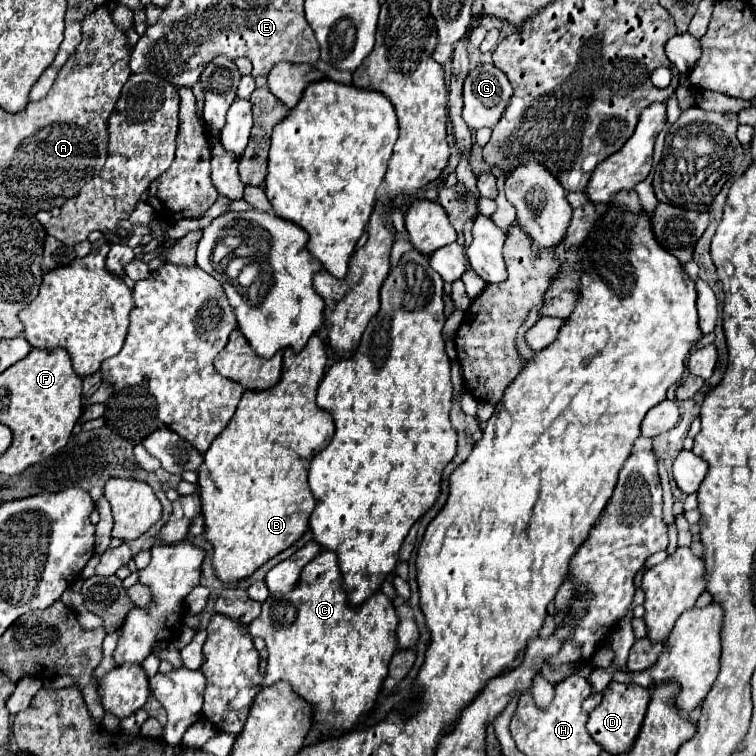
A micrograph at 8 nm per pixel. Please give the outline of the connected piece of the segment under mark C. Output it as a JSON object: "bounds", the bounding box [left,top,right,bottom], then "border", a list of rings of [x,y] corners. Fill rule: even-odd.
{"bounds":[248,550,398,736],"border":[[[322,550],[310,562],[310,566],[302,570],[300,582],[292,592],[272,594],[262,604],[262,614],[248,626],[248,634],[262,636],[270,652],[264,684],[268,686],[280,680],[288,682],[292,690],[298,692],[298,696],[312,706],[314,728],[322,736],[330,736],[332,732],[352,730],[360,718],[366,718],[372,712],[382,682],[388,674],[388,662],[398,648],[396,626],[398,616],[394,612],[394,606],[382,592],[372,594],[362,606],[356,608],[346,602],[336,554],[330,550]]]}

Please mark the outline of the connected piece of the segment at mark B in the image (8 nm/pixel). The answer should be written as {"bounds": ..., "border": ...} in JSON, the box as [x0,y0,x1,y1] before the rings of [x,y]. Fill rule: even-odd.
{"bounds":[198,334,334,584],"border":[[[314,334],[298,354],[284,350],[282,378],[276,386],[260,392],[244,392],[234,418],[224,432],[212,442],[198,470],[198,486],[204,516],[204,538],[212,544],[214,574],[222,582],[236,584],[250,578],[264,562],[294,546],[308,530],[308,518],[316,500],[308,488],[308,464],[334,436],[332,416],[316,406],[316,390],[326,368],[326,348]]]}

